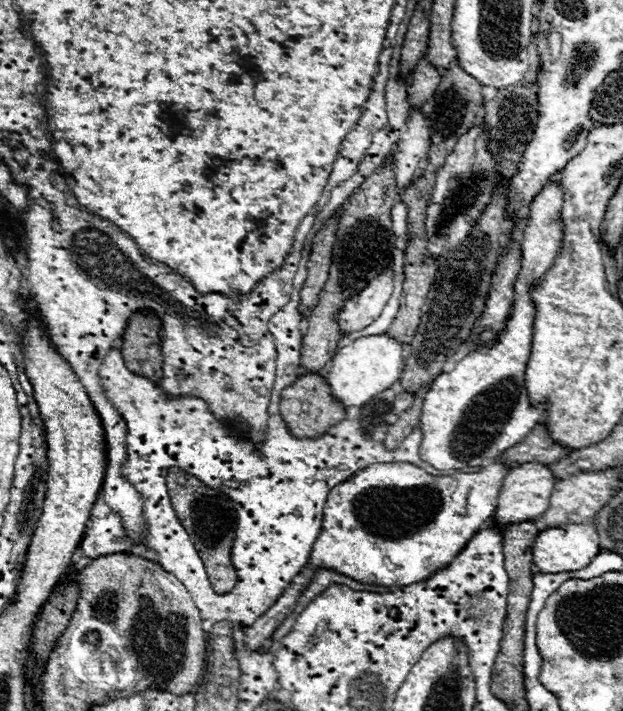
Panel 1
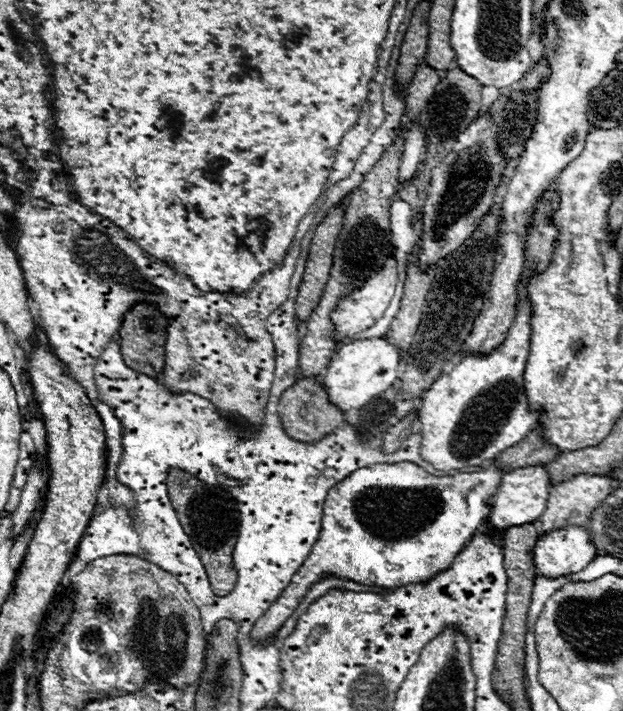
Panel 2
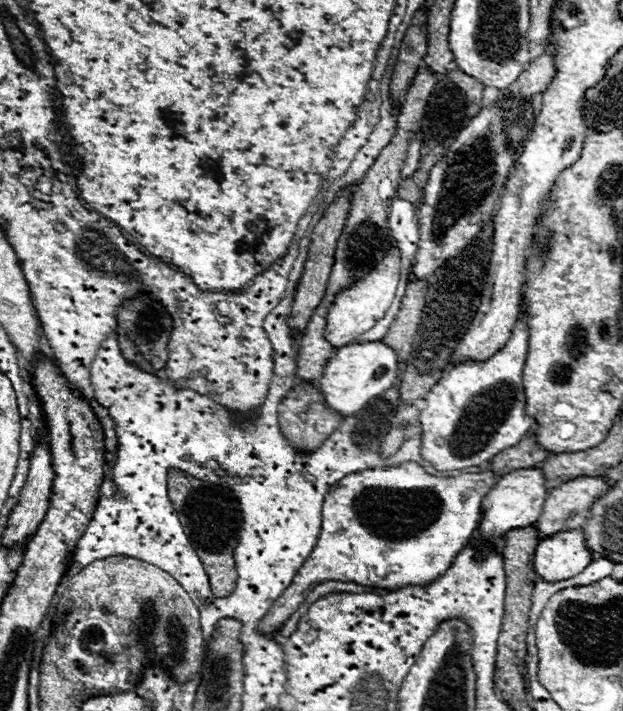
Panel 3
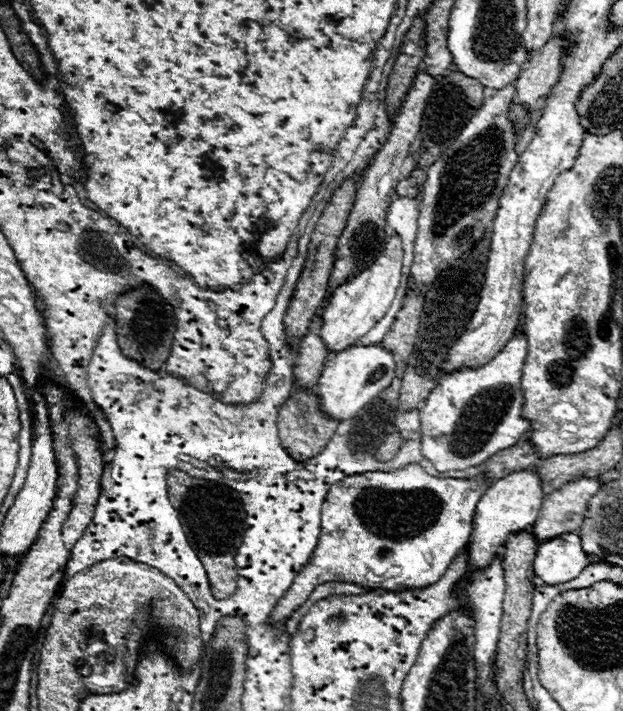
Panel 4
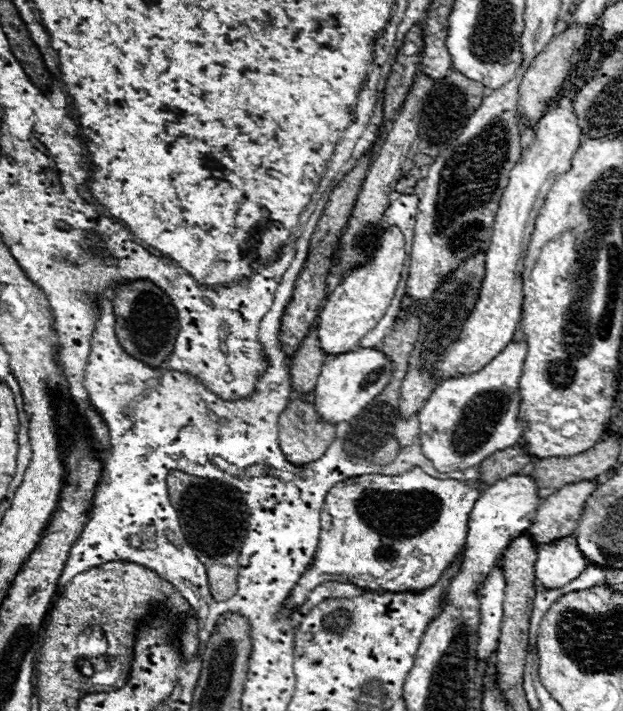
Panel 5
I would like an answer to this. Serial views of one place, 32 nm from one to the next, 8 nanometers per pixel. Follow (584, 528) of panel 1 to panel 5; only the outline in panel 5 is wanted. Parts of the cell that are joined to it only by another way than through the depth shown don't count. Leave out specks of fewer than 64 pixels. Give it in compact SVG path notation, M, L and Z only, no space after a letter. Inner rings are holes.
M566 536L552 544L538 548L536 560L536 578L542 582L544 588L562 588L568 582L576 580L586 564L586 558L578 550L576 538Z

